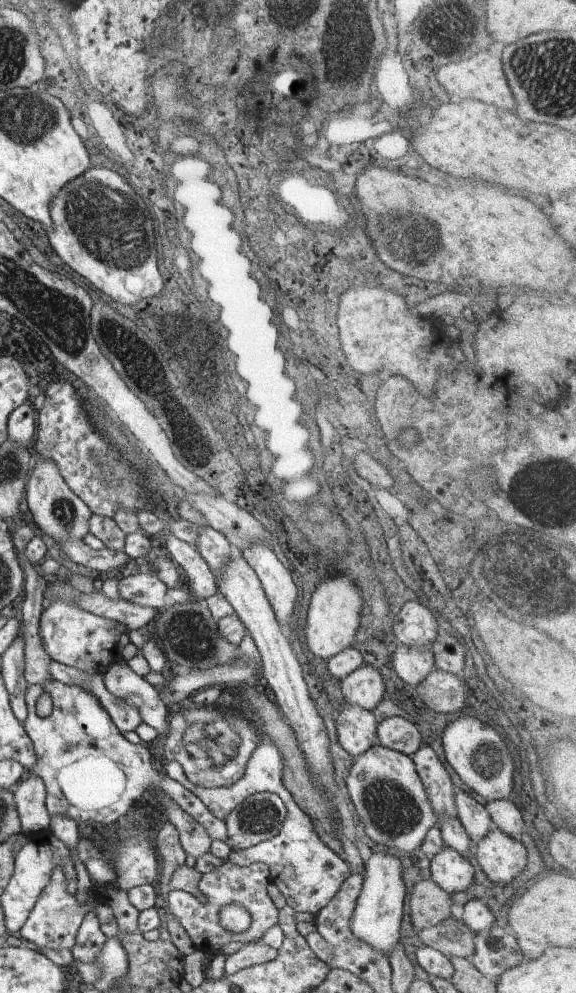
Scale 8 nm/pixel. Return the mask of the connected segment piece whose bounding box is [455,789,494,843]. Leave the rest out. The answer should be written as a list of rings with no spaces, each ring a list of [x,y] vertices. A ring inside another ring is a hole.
[[[456,789],[455,803],[457,817],[468,832],[473,843],[483,839],[493,828],[493,820],[487,807],[477,802],[466,791]]]

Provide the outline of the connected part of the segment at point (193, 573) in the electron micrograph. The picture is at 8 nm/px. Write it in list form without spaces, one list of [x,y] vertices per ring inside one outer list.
[[[166,532],[169,534],[166,540],[168,556],[186,573],[192,600],[202,603],[212,598],[219,590],[207,562],[195,547],[180,540],[177,535]]]

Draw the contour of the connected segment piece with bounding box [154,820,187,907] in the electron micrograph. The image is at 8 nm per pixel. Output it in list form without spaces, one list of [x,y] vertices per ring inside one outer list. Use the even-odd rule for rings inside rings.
[[[168,820],[158,832],[155,843],[154,852],[158,854],[158,868],[161,873],[161,897],[164,900],[163,907],[165,907],[168,893],[172,890],[170,879],[174,872],[176,872],[176,869],[185,864],[187,854],[182,848],[180,834],[178,834],[176,826]]]

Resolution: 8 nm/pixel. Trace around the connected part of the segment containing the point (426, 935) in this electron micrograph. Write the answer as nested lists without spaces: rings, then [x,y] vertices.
[[[450,917],[438,926],[417,933],[422,946],[435,948],[448,957],[469,959],[474,956],[476,936],[462,920]]]

